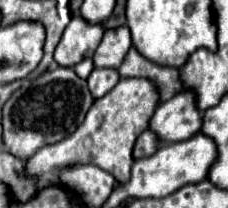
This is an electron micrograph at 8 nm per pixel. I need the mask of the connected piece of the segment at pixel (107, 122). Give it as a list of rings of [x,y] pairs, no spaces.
[[[121,78],[117,86],[107,92],[103,98],[97,98],[91,110],[87,112],[85,122],[65,140],[41,148],[27,162],[27,174],[37,176],[37,188],[59,184],[55,168],[71,164],[93,164],[111,172],[117,184],[127,184],[133,166],[133,144],[137,136],[149,128],[149,120],[159,106],[159,90],[149,78]]]

